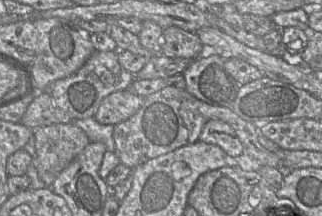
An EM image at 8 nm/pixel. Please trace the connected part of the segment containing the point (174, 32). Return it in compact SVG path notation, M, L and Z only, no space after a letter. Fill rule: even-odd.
M178 27L163 29L161 54L166 57L196 59L201 56L202 48L196 33Z

